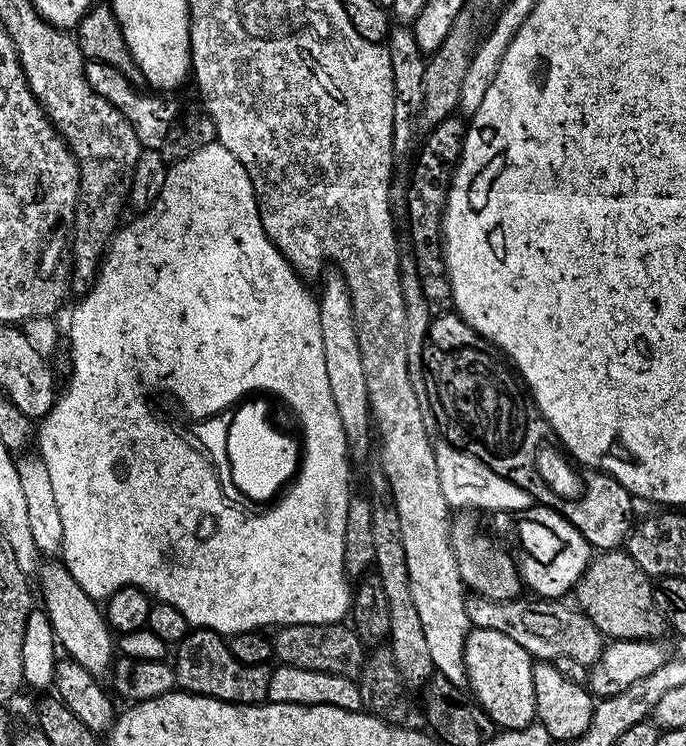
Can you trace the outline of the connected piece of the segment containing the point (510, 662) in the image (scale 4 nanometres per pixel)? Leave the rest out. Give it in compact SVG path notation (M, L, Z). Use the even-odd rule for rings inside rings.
M471 629L466 640L464 665L473 697L497 727L524 729L535 721L536 703L533 688L534 658L506 634L498 630Z

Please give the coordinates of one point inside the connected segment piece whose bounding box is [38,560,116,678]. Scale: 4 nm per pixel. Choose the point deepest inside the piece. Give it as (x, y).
(79, 625)

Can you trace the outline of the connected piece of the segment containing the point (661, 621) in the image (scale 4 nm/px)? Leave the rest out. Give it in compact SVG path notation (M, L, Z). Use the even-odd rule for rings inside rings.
M601 551L581 574L574 589L575 603L581 612L612 640L655 640L666 632L664 614L656 603L653 577L640 569L627 551Z

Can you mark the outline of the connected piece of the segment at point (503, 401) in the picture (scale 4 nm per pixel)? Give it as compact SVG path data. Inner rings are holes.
M448 310L445 316L433 315L422 350L431 415L436 416L445 441L469 452L495 474L526 490L541 505L543 500L552 500L554 493L550 486L544 488L546 482L536 465L536 456L545 443L544 418L511 363L499 355L491 356L491 352L493 344L478 335L455 311Z

